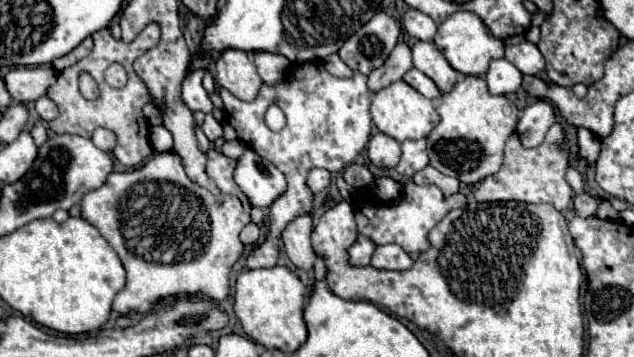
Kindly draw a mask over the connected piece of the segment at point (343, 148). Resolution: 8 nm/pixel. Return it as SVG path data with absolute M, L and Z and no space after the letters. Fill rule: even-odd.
M307 62L291 70L289 80L277 86L261 86L259 96L253 102L243 102L231 92L221 88L221 98L225 104L225 120L235 128L237 138L245 142L255 154L267 158L275 164L287 178L287 190L271 204L271 226L267 240L257 246L247 258L247 270L251 268L273 268L279 254L279 238L283 228L297 216L309 214L313 204L313 194L305 184L305 176L311 168L325 168L329 172L339 172L347 162L351 164L355 156L367 146L371 136L371 92L367 88L367 76L355 72L353 78L335 78L319 62ZM277 102L283 110L287 124L283 130L273 132L265 124L265 112L269 104Z

